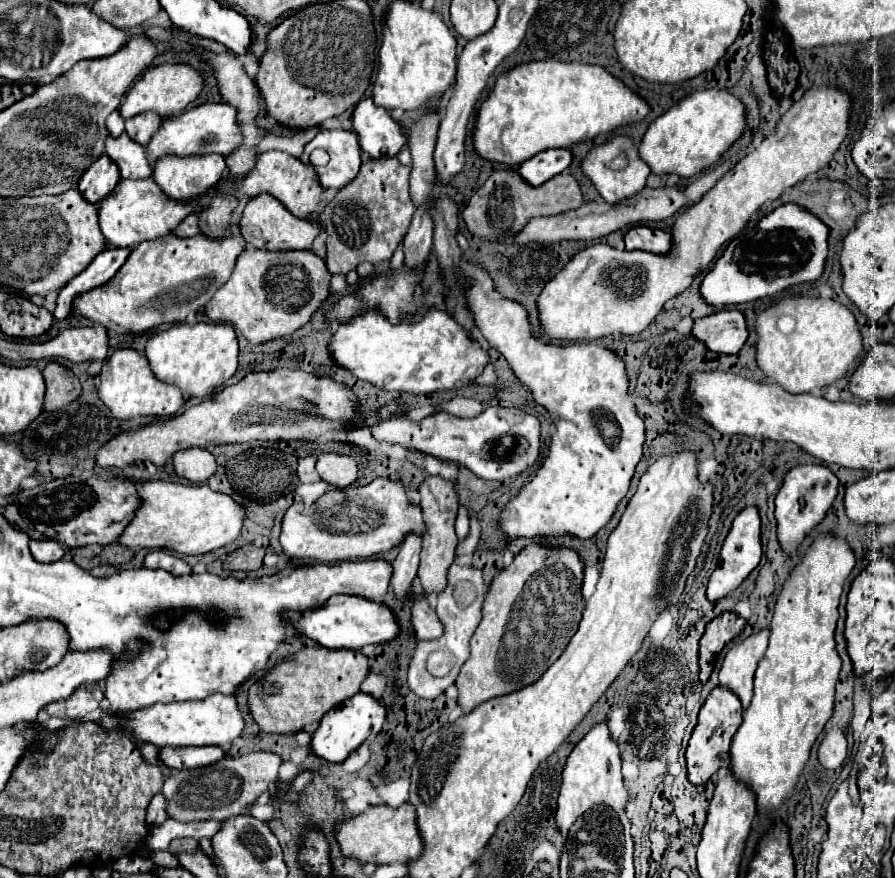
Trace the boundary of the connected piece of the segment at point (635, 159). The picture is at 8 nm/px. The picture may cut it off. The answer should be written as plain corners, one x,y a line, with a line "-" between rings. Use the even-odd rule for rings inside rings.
616,137
616,139
608,141
606,145
600,145
600,147
592,149
592,151
588,153
588,157
584,159
582,169
584,169
584,175
588,175
590,181
596,185
596,189
598,189
598,193
604,197
604,201
606,201
606,203
612,203
612,205
622,203
622,201
634,197
636,193
640,193
640,191
646,187
648,175
652,173
650,167
638,157
638,149
636,149
636,145
632,145
632,141
630,141
628,137
-
622,153
626,153
626,159
628,159
626,169
624,169
624,171
612,171
612,169
608,167
608,163
614,161
614,159
616,159
618,155
622,155

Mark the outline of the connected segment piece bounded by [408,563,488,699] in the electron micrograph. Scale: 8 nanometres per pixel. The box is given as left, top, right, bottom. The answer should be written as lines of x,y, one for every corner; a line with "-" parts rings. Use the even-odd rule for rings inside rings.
452,563
452,567
448,569
448,585
438,593
438,617
444,623
444,635
440,639
430,641
430,643
428,641
418,641
416,651
412,655
412,663
408,667
408,687
418,697
434,699
434,697
442,695
448,685
452,685
456,681
456,677
460,673
460,667
468,659
470,637
474,635
474,631
476,631
476,627
480,625
480,619
482,619
482,603
484,603
486,591
488,591
488,587
484,585
482,573
476,567
-
462,583
472,587
474,597
458,599
454,595
454,589

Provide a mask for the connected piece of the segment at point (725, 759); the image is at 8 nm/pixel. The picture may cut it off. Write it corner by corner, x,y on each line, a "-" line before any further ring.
718,685
706,699
706,703
700,709
698,725
692,731
688,749
686,749
686,761
688,761
688,781
694,785
704,785
710,781
710,777
730,765
730,743
738,727
742,725
742,707
738,697
730,691

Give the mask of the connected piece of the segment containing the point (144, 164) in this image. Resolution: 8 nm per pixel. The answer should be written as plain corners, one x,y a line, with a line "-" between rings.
126,133
118,139
108,137
106,141
106,155
120,167
122,179
146,179
152,177
152,165
148,161
146,147
132,141

